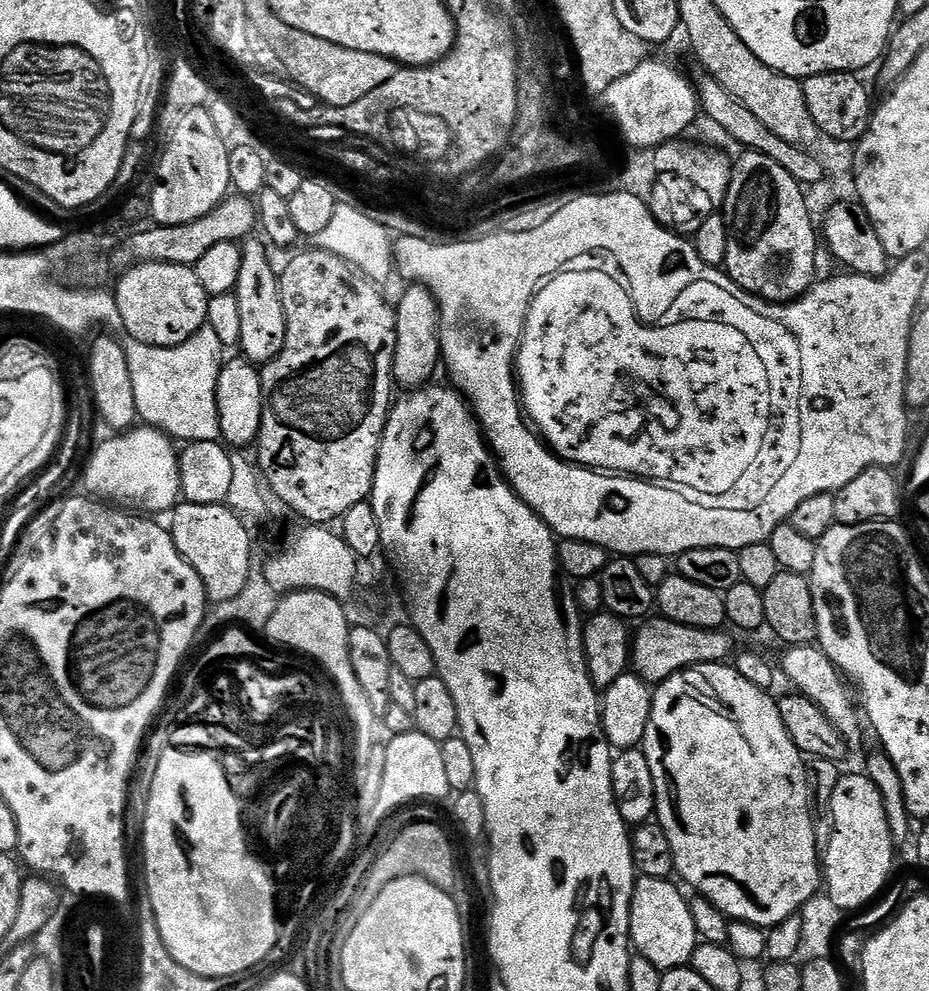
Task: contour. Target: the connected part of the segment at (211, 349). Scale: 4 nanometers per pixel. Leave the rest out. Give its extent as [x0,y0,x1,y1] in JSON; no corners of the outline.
[123,326,226,442]

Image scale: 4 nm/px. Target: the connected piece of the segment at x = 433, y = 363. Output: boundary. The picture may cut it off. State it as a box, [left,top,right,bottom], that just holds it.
[392,283,442,390]

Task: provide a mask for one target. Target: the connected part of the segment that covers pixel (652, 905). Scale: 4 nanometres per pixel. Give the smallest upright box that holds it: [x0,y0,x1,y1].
[630,876,698,970]

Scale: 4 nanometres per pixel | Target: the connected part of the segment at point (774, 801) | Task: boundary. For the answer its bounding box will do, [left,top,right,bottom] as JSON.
[642,663,822,929]

